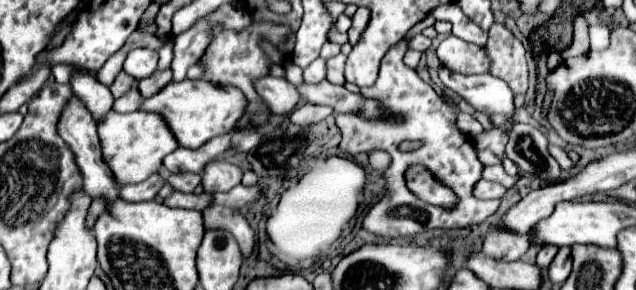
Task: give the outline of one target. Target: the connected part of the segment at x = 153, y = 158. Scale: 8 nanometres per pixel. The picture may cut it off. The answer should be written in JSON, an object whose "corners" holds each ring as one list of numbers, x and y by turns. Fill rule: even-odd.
{"corners":[[111,109,109,115,97,123,97,133,101,141,103,161,109,167,117,189,145,181,151,173,161,169,161,159,177,149,177,139,173,139,173,133,157,113,133,111,121,115]]}

